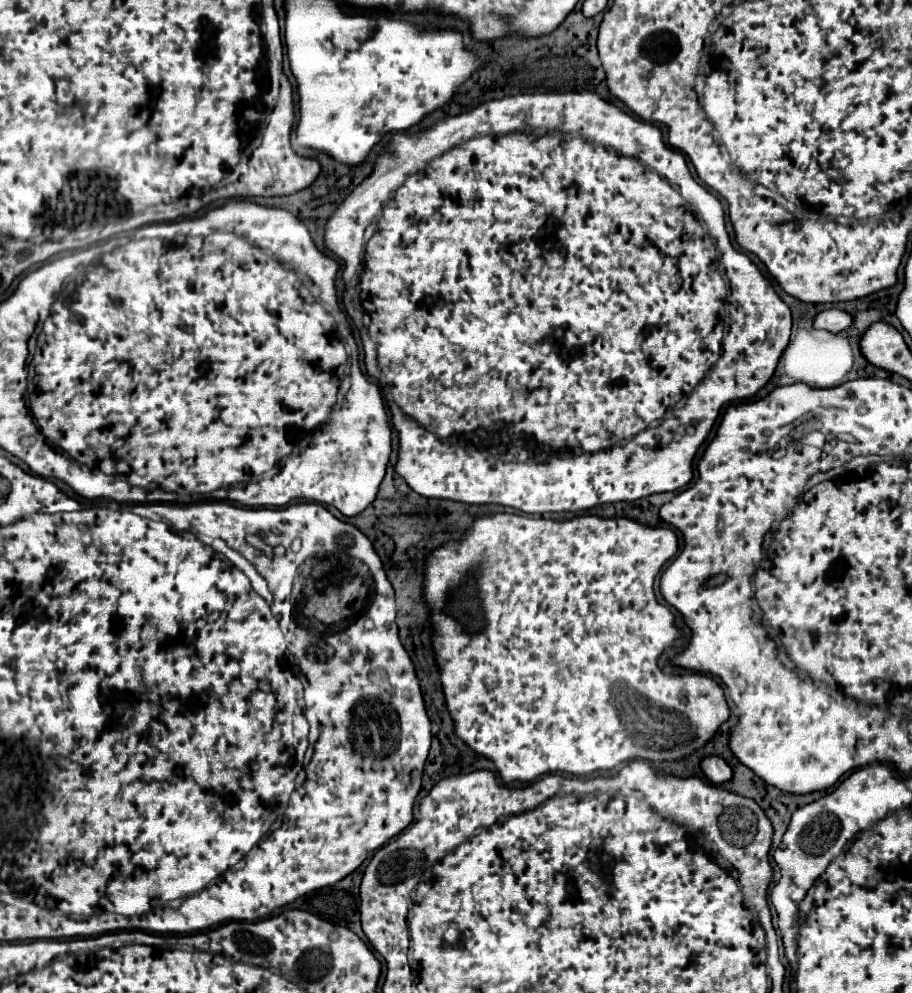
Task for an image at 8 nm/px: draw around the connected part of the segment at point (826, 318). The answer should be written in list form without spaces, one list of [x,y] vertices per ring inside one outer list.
[[[826,309],[820,311],[814,319],[814,327],[816,329],[826,329],[830,333],[840,333],[844,329],[848,329],[852,325],[852,315],[842,311],[842,309]]]

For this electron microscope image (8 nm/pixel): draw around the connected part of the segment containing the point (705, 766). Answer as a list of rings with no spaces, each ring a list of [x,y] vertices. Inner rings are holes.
[[[706,757],[702,761],[702,771],[716,785],[728,783],[732,779],[732,769],[722,757]]]

